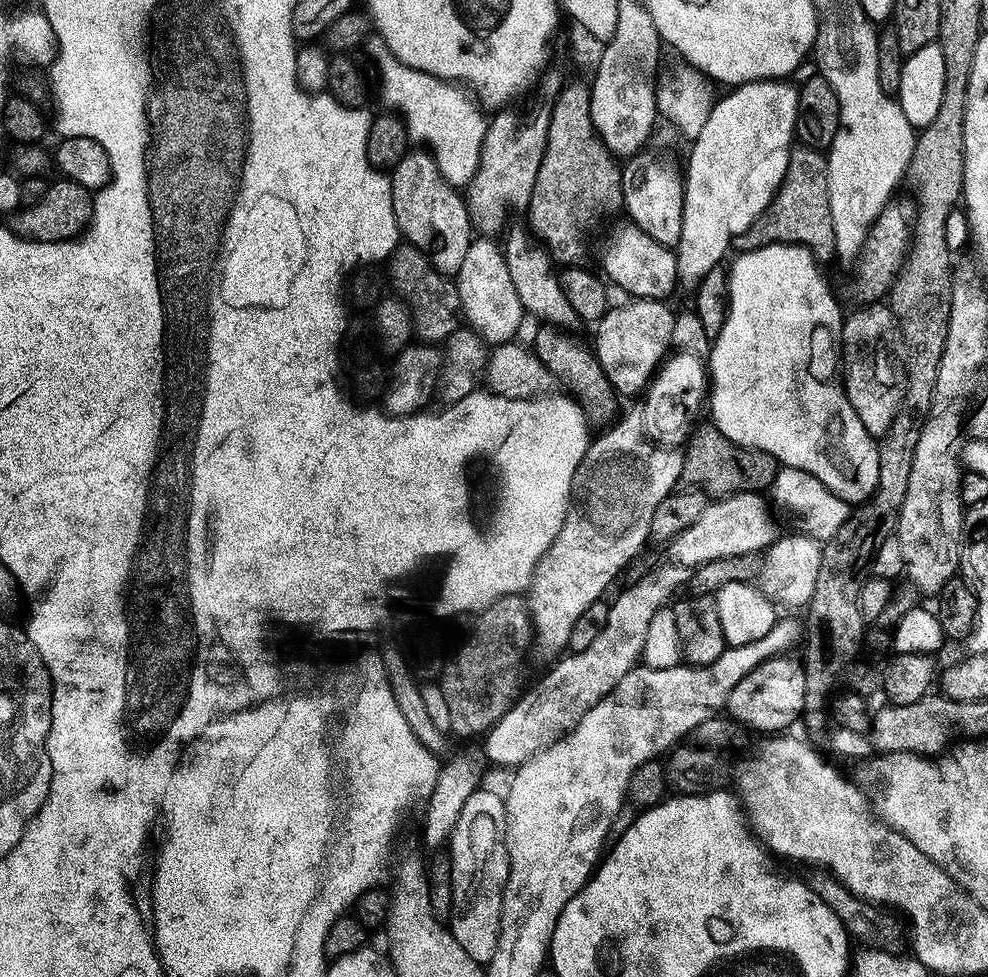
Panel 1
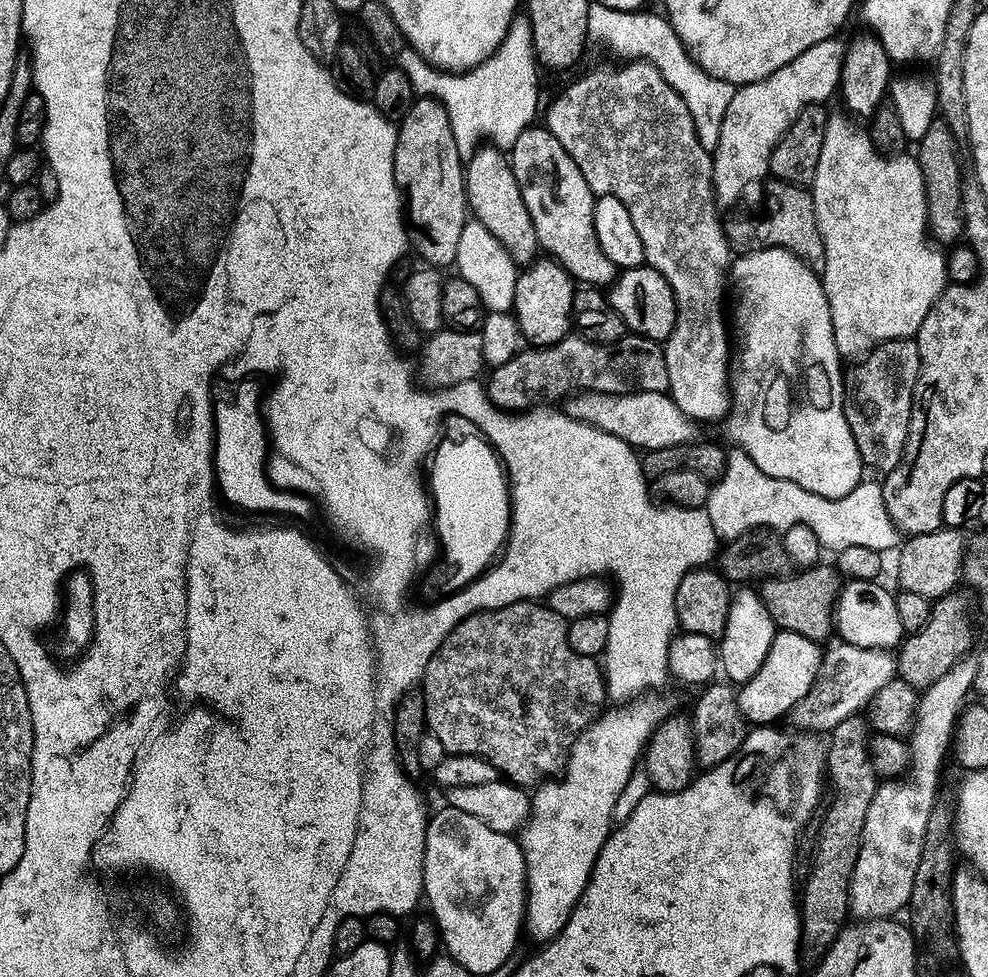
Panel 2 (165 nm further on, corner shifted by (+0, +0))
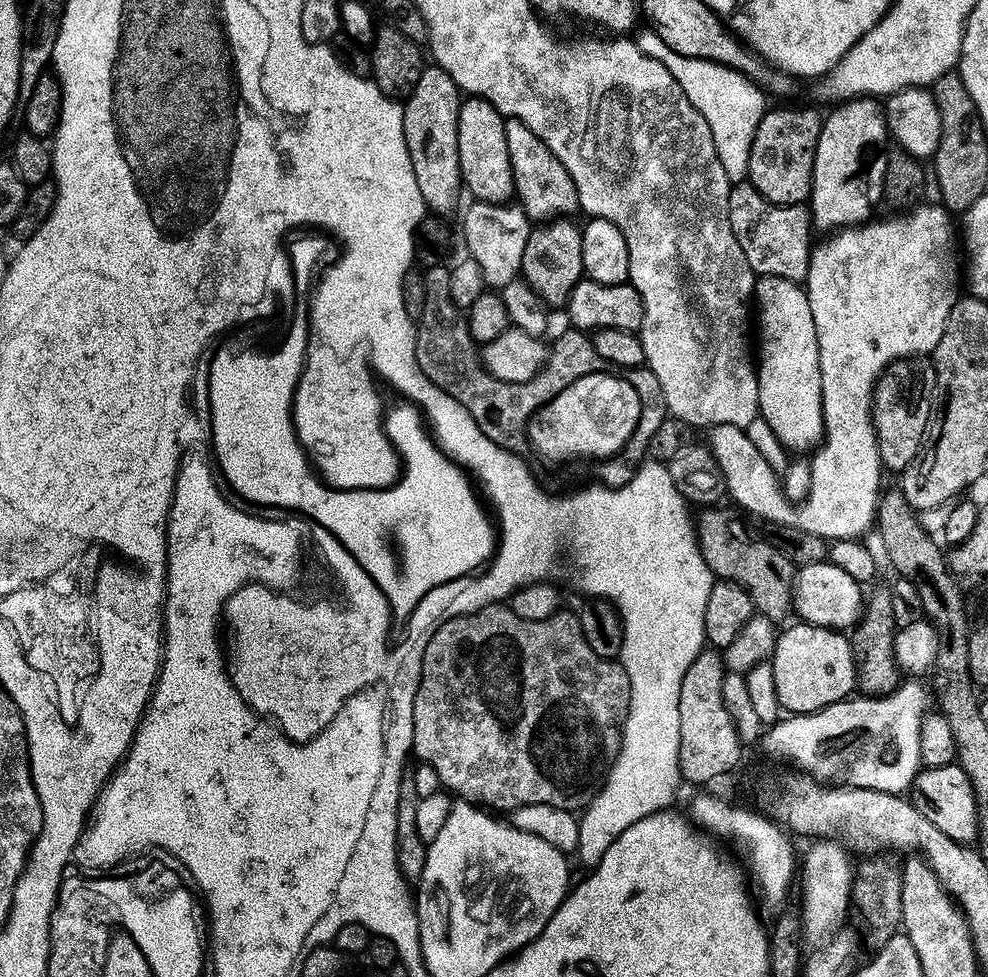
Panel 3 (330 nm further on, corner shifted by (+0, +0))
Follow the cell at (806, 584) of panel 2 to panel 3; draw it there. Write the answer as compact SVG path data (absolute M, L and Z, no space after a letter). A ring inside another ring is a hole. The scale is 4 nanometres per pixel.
M705 507L701 511L704 513L695 517L696 541L700 544L702 558L713 577L742 586L742 590L750 594L753 609L759 615L780 622L794 608L794 565L781 554L773 541L771 544L768 540L751 536L747 526L740 521L739 511L731 512L724 507Z

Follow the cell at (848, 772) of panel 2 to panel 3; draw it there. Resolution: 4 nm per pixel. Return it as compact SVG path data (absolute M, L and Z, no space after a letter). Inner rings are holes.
M878 586L867 593L864 611L850 634L849 644L856 664L857 691L866 696L887 696L899 687L900 670L894 657L894 622L893 591Z

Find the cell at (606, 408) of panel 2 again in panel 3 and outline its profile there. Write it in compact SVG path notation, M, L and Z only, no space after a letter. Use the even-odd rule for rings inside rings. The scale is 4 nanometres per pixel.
M920 202L907 214L896 214L893 216L896 216L893 220L880 220L877 224L865 222L855 228L846 228L829 235L832 236L829 240L824 240L821 244L819 241L813 247L812 256L808 259L806 291L808 293L808 301L810 302L810 314L814 314L814 330L818 334L818 346L820 347L818 362L820 363L820 377L822 378L822 410L824 411L822 443L815 449L814 455L816 457L812 456L810 460L812 465L812 489L809 492L809 496L799 506L794 506L792 502L787 500L784 496L784 489L781 487L781 481L778 479L778 472L767 464L766 458L750 442L745 429L738 426L730 426L729 424L717 424L709 431L712 433L706 437L706 443L712 449L714 458L724 475L724 487L727 495L729 497L733 496L741 504L739 507L745 513L747 513L746 511L753 512L754 515L761 516L764 520L773 520L776 526L801 528L810 534L823 536L829 542L833 540L855 540L863 537L873 527L878 497L882 492L882 487L880 488L882 465L880 463L880 455L878 454L878 446L876 445L876 427L872 424L872 391L876 388L877 380L879 380L888 365L903 361L905 358L912 358L908 356L920 356L923 352L924 355L931 354L938 346L938 342L945 339L946 322L950 318L950 310L958 299L956 283L959 280L961 283L962 280L962 256L958 251L958 232L957 229L956 232L952 229L953 217L939 203Z

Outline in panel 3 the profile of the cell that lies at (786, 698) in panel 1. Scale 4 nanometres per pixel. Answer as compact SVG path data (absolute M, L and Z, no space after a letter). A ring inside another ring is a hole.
M796 622L793 628L788 628L779 633L776 637L776 649L772 652L770 661L773 666L773 680L774 690L777 691L777 701L780 704L781 709L788 714L807 714L810 712L817 712L819 708L825 708L831 704L836 704L839 700L849 699L853 695L856 685L856 664L852 657L852 650L849 644L849 637L845 635L843 631L834 628L819 628L813 624L806 624L803 622Z

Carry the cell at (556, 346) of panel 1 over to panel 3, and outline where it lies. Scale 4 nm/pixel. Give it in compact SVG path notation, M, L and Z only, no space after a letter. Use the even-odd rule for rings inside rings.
M555 218L533 227L526 238L526 250L522 253L520 276L532 288L534 294L549 309L567 305L570 290L584 276L582 266L582 228L572 218Z

